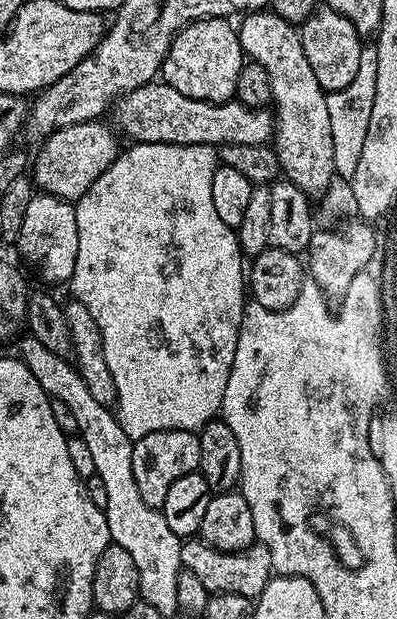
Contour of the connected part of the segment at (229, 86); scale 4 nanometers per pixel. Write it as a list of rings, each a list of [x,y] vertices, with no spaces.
[[[208,18],[195,20],[192,24],[181,29],[173,38],[163,60],[161,69],[162,79],[173,90],[181,90],[189,98],[208,100],[221,104],[232,99],[237,86],[237,74],[241,74],[245,63],[245,53],[239,44],[239,33],[231,28],[226,19]]]

